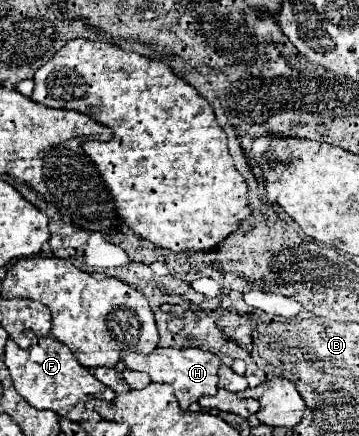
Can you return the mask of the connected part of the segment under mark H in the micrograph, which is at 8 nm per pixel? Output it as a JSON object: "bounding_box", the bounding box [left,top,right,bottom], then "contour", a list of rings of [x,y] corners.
{"bounding_box":[122,347,220,409],"contour":[[[158,347],[156,351],[144,355],[144,353],[126,353],[122,357],[122,361],[126,363],[128,369],[132,371],[144,371],[152,377],[154,383],[168,383],[174,387],[174,393],[176,393],[176,399],[178,399],[178,405],[180,409],[188,409],[190,403],[198,401],[202,395],[216,395],[218,391],[218,367],[220,367],[220,361],[214,353],[210,351],[202,351],[202,349],[196,349],[196,347],[188,347],[188,349],[164,349],[164,347]]]}

